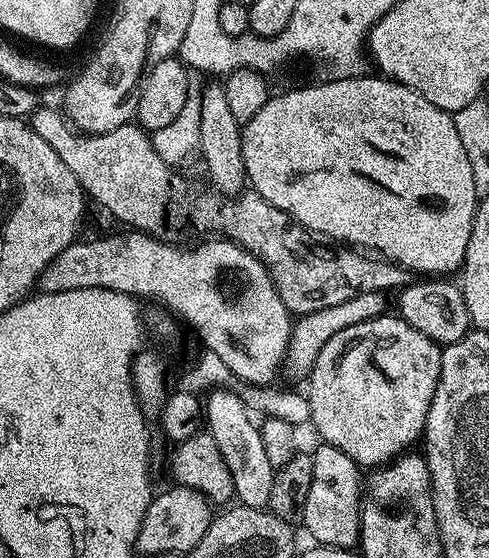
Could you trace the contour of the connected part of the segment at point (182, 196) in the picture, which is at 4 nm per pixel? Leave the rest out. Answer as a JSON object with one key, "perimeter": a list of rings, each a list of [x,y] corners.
{"perimeter":[[[38,107],[31,114],[34,131],[67,163],[67,171],[75,175],[82,189],[90,198],[93,197],[114,217],[122,221],[122,226],[133,231],[148,233],[150,237],[159,237],[162,241],[172,242],[189,225],[189,185],[177,174],[178,170],[169,165],[156,153],[150,134],[140,124],[130,123],[123,127],[115,127],[115,131],[82,135],[71,128],[70,122],[63,116],[62,110]]]}

